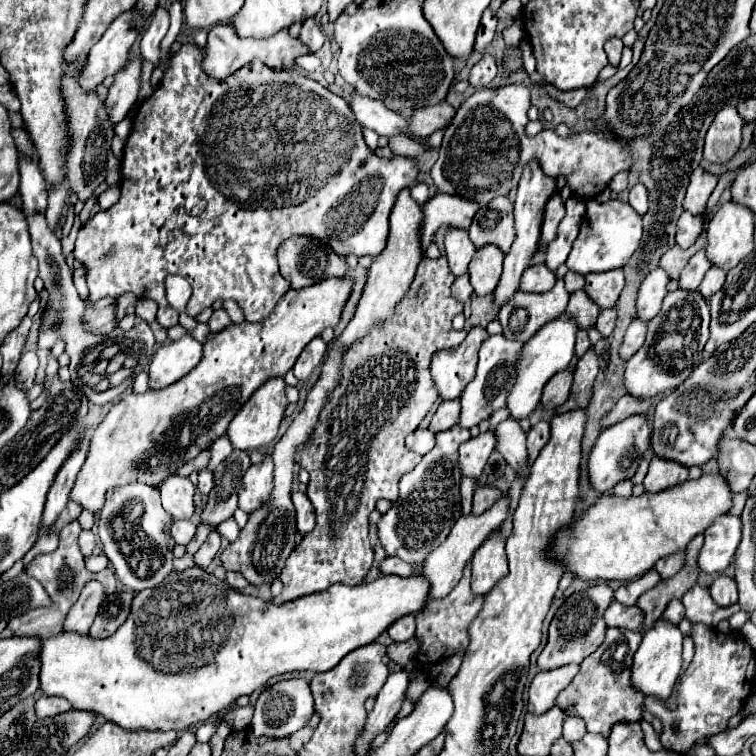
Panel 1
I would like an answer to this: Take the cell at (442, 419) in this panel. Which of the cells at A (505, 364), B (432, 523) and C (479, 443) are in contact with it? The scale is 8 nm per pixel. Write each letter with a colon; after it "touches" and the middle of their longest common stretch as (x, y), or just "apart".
A: touches (459, 410)
B: touches (447, 428)
C: apart

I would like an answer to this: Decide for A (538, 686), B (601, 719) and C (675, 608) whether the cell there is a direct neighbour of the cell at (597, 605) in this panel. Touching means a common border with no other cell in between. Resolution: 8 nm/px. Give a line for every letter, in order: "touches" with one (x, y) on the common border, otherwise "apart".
A: touches (560, 666)
B: touches (598, 647)
C: apart

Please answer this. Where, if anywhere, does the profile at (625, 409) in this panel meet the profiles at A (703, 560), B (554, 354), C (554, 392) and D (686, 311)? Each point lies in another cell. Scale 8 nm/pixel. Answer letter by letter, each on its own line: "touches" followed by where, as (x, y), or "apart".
A: apart
B: apart
C: apart
D: touches (639, 399)

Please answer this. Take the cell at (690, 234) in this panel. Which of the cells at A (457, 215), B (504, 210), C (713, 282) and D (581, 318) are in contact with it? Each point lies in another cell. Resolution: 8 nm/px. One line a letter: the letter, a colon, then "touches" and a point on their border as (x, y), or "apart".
A: apart
B: apart
C: apart
D: apart

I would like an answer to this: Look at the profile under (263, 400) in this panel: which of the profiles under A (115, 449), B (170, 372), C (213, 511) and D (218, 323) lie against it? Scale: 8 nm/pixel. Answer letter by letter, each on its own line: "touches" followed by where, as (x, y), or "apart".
A: touches (249, 398)
B: apart
C: touches (241, 450)
D: apart

